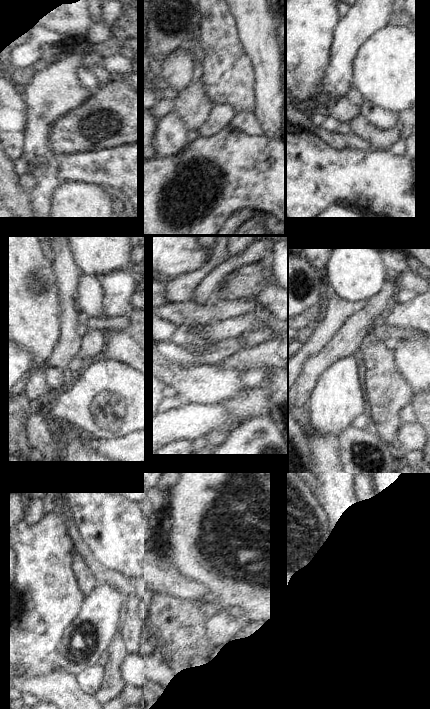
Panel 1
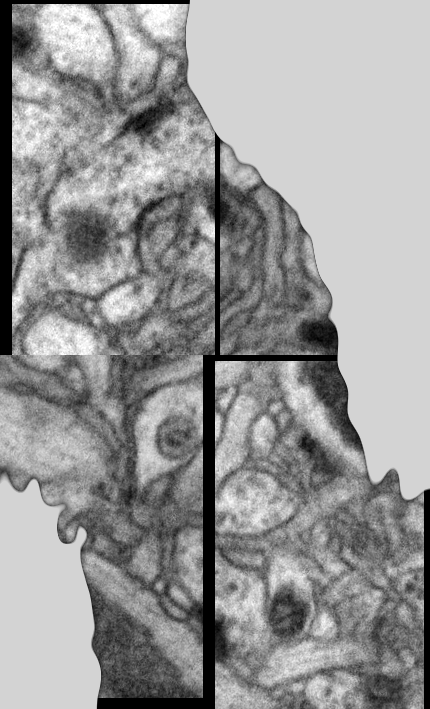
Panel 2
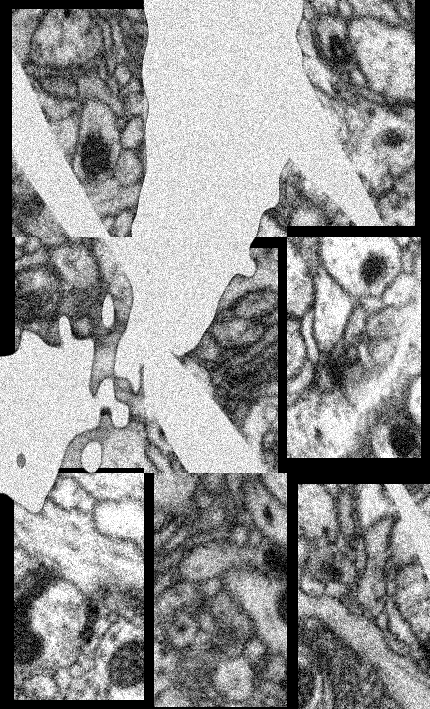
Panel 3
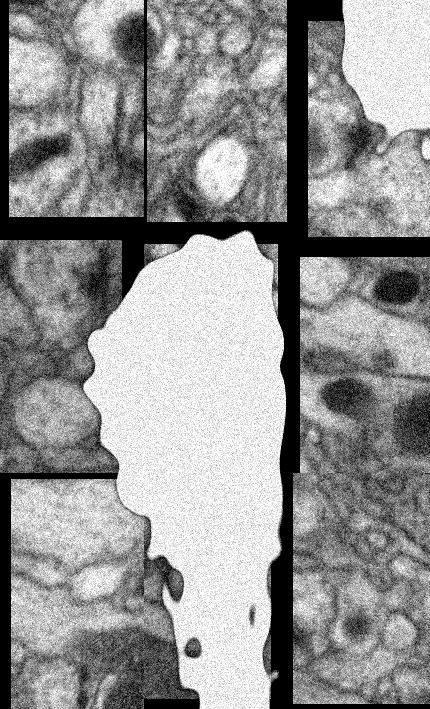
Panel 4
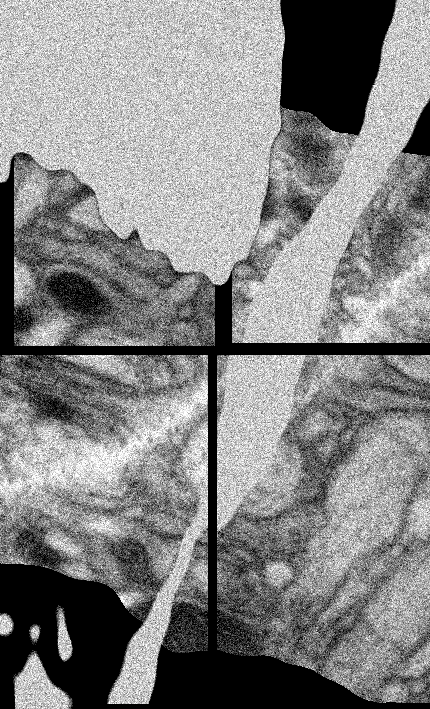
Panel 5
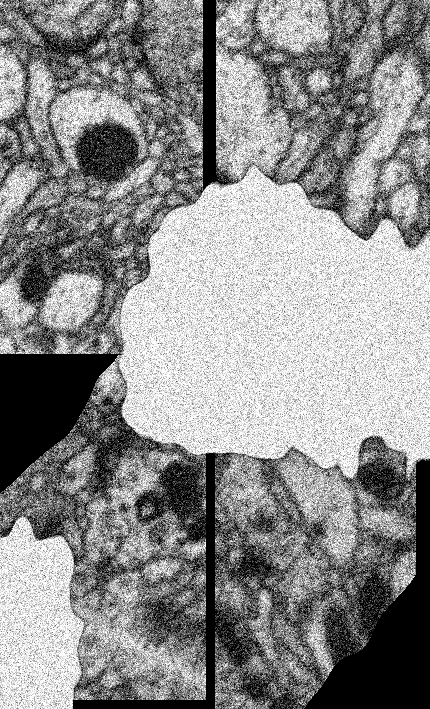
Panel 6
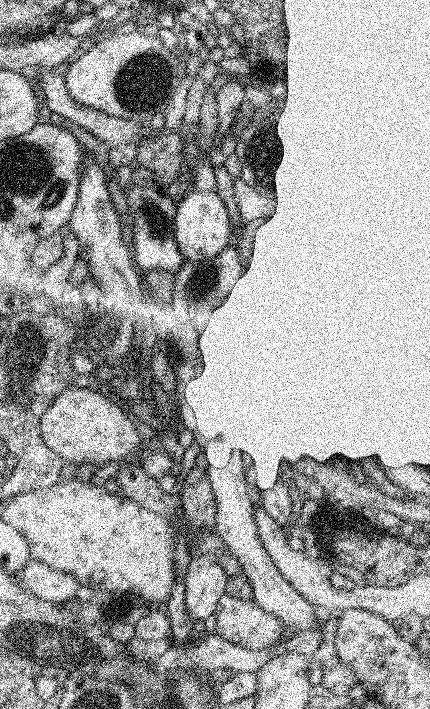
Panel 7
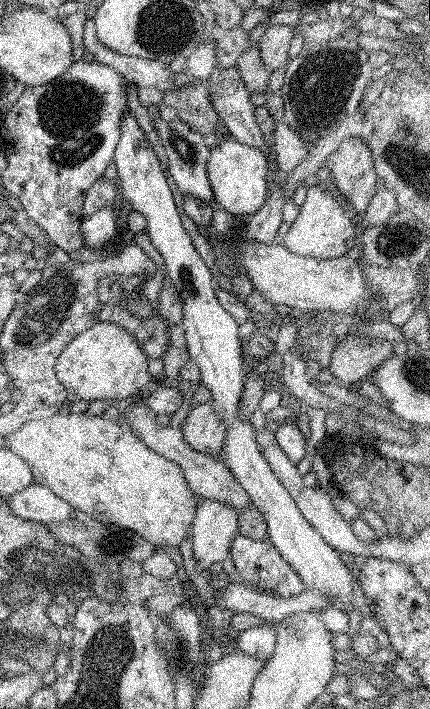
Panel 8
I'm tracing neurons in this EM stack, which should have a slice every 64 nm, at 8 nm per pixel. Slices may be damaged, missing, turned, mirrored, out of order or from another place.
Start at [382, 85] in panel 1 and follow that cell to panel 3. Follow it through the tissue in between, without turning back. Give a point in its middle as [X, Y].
[360, 254]

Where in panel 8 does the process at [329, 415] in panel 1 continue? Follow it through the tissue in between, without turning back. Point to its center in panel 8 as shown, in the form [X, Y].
[318, 229]

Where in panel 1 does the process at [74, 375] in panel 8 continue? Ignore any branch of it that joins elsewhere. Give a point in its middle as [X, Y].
[98, 241]

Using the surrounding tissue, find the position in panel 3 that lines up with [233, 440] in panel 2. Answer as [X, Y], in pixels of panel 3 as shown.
[192, 680]

